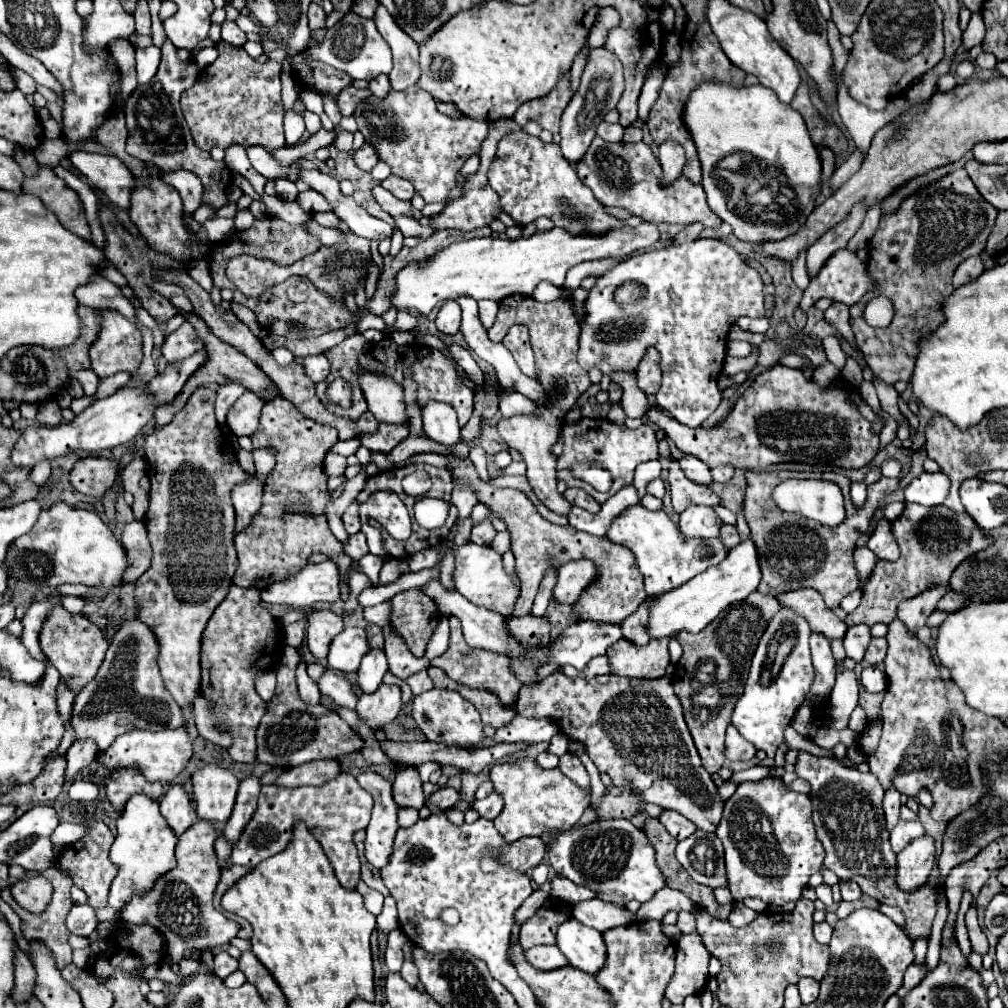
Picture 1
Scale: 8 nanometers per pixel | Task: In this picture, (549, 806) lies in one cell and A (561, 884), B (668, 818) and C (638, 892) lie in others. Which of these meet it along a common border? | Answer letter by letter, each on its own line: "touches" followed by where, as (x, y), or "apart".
A: apart
B: apart
C: touches (556, 829)

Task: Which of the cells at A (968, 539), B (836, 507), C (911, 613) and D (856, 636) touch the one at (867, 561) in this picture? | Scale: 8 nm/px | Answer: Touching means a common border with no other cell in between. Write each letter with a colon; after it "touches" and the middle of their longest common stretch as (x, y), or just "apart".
A: touches (869, 575)
B: apart
C: apart
D: apart

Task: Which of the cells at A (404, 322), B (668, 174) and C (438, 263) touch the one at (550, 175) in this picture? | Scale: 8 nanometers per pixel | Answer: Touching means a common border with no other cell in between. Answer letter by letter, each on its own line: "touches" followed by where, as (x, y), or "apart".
A: apart
B: apart
C: touches (587, 235)

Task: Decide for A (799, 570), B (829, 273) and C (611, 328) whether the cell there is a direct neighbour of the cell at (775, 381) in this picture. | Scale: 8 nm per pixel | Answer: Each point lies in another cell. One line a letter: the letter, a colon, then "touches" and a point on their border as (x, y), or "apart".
A: touches (829, 464)
B: apart
C: touches (684, 424)

